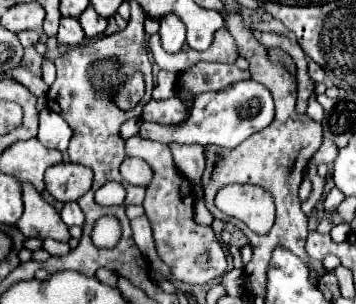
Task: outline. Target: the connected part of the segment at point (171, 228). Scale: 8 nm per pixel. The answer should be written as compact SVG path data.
M131 136L125 140L127 156L139 156L153 168L153 180L147 186L145 194L145 214L153 228L153 240L159 258L171 268L171 274L179 282L187 282L191 286L203 286L213 278L225 274L227 258L223 244L215 236L211 226L201 226L195 222L195 190L193 184L177 170L173 162L173 154L169 146L153 140L145 140L141 136Z

